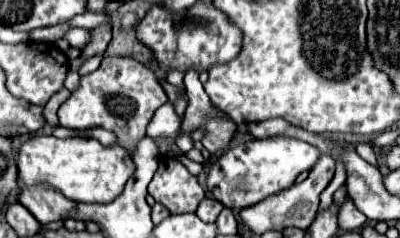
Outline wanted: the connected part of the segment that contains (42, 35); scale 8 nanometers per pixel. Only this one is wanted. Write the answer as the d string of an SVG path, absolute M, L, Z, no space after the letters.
M68 23L54 25L54 27L44 27L44 29L34 29L34 31L30 31L30 39L32 41L42 41L42 43L54 43L54 41L62 39L66 35L66 31L70 31Z

